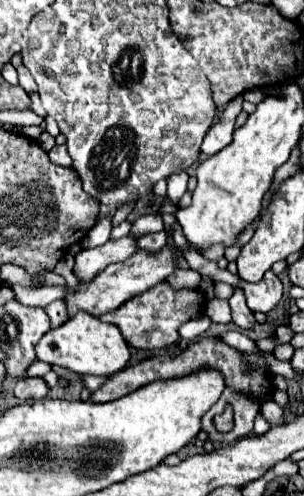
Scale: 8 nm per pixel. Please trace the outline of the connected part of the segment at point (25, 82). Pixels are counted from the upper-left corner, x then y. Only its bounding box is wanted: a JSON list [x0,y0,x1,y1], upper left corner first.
[16,65,36,93]

